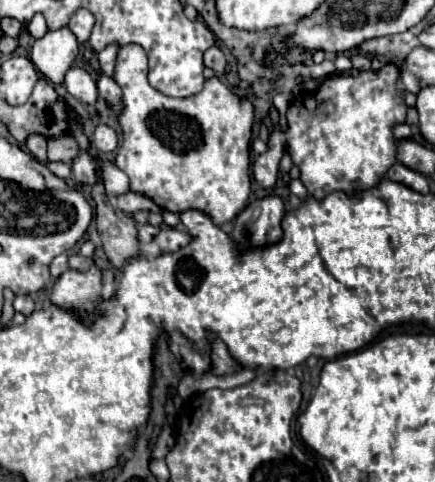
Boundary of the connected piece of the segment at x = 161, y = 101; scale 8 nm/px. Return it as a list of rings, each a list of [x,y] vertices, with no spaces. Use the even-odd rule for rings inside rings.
[[[139,44],[121,46],[117,56],[117,70],[113,78],[121,84],[125,108],[119,116],[122,143],[115,164],[131,180],[131,192],[151,198],[167,212],[201,210],[213,218],[215,224],[233,220],[243,208],[251,192],[249,180],[249,142],[253,126],[253,104],[235,96],[217,76],[205,80],[199,94],[189,98],[169,98],[147,82],[147,54]]]

